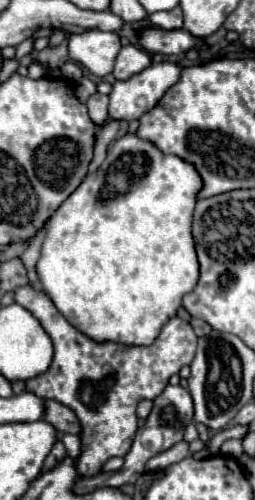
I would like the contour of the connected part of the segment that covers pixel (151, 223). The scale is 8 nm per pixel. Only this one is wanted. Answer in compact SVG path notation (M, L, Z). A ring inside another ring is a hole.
M126 133L124 137L116 139L114 145L108 149L108 155L104 163L90 173L80 187L66 199L58 211L52 215L52 219L46 223L46 239L42 243L42 255L36 263L36 273L40 275L42 287L46 295L52 299L52 303L78 327L82 333L90 335L94 341L114 341L122 345L150 345L158 337L158 331L162 325L174 317L182 305L182 297L190 293L198 283L198 259L192 239L192 215L194 215L194 203L198 201L198 191L202 191L202 177L198 175L198 169L192 163L186 163L184 159L178 159L178 155L164 155L154 147L154 143L140 139L136 133Z

